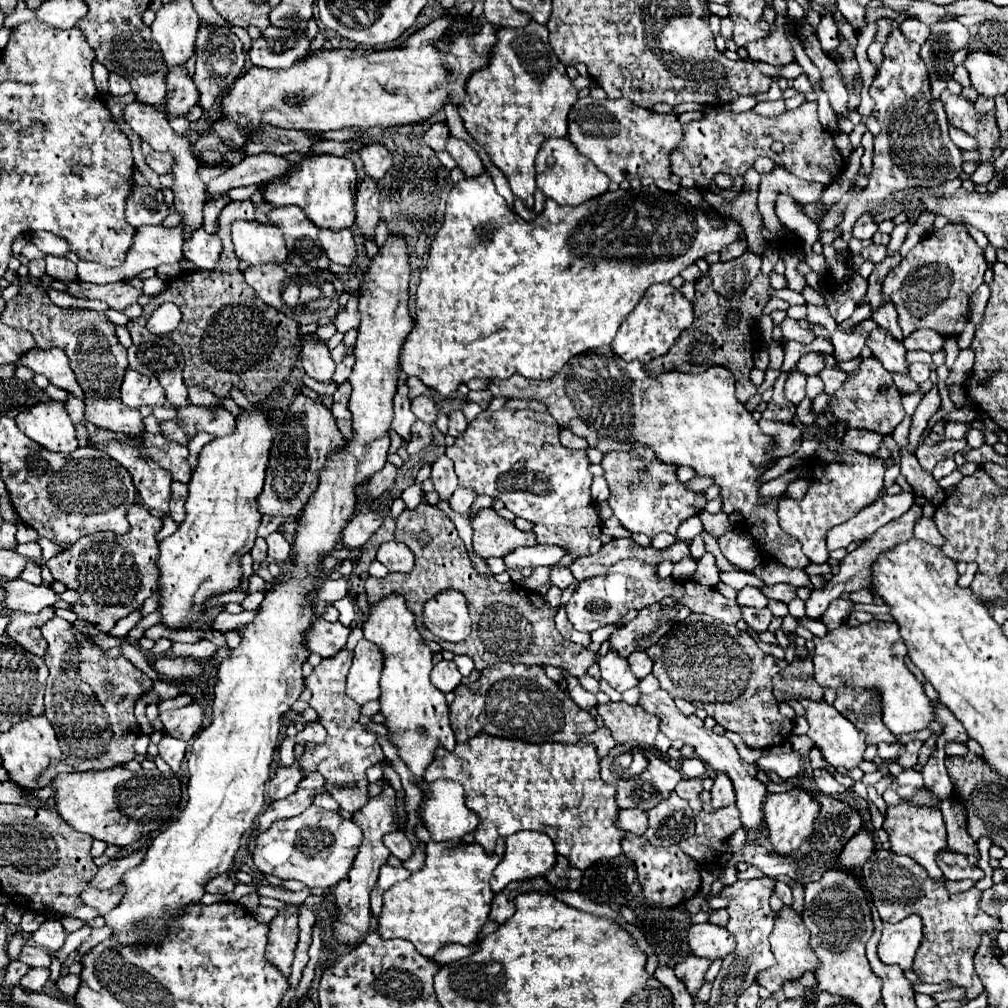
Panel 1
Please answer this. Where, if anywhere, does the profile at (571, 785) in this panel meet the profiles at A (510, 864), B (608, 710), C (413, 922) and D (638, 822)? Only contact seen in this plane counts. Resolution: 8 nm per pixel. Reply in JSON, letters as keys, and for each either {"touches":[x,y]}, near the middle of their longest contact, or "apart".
{"A":{"touches":[537,831]},"B":"apart","C":{"touches":[480,846]},"D":{"touches":[618,823]}}

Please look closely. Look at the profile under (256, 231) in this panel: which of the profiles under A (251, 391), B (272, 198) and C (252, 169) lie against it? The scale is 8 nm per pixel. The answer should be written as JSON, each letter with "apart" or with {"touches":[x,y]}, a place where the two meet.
{"A":{"touches":[232,239]},"B":"apart","C":"apart"}

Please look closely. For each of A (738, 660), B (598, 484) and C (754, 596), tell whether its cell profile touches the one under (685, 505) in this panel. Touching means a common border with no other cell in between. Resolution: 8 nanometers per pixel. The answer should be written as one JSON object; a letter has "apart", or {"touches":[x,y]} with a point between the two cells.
{"A":"apart","B":{"touches":[608,486]},"C":"apart"}

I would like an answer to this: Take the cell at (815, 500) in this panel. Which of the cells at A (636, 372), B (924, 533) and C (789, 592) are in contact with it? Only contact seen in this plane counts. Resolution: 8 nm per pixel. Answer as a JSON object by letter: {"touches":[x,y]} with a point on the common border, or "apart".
{"A":{"touches":[789,534]},"B":"apart","C":"apart"}

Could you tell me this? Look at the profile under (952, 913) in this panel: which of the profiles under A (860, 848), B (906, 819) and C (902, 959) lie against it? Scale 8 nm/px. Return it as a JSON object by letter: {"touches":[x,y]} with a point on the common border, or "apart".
{"A":{"touches":[865,862]},"B":{"touches":[917,863]},"C":{"touches":[922,932]}}

